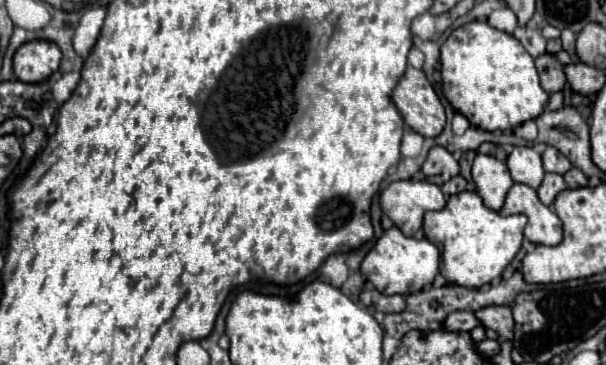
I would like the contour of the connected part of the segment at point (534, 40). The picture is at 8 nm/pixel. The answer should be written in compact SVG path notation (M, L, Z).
M518 26L514 30L514 38L518 38L522 42L522 46L530 52L530 56L540 56L546 52L546 40L540 34L540 30L528 28L528 26Z

